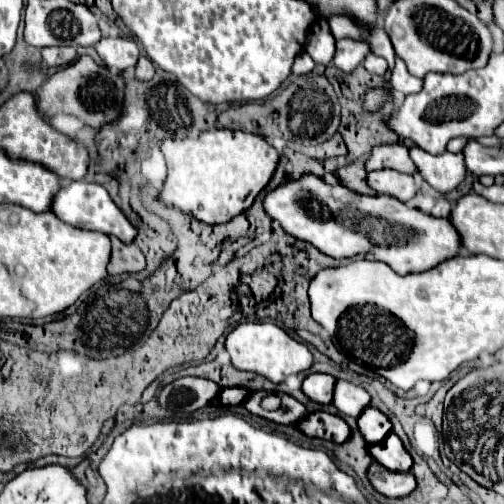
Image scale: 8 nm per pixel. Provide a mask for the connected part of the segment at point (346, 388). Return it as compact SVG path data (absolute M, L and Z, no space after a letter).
M337 380L335 382L333 406L341 414L347 414L347 416L357 418L361 414L361 410L367 408L369 404L371 404L371 396L361 386L351 384L351 382L345 382L345 380Z

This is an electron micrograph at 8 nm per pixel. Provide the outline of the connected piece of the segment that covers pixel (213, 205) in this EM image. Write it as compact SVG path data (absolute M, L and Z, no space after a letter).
M211 130L183 140L167 138L161 142L161 152L167 162L167 178L159 200L203 224L223 224L245 212L271 180L279 160L279 152L263 138L239 130Z

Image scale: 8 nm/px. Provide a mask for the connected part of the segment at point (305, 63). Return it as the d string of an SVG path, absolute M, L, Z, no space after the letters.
M299 54L293 64L293 74L309 74L315 68L315 62L309 54Z

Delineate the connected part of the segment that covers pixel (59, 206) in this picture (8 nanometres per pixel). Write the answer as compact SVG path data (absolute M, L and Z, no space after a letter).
M83 180L63 182L59 192L55 194L55 198L51 202L51 210L65 224L71 224L71 226L83 228L83 230L97 230L97 232L103 232L109 236L117 236L123 242L133 242L133 238L137 234L137 230L131 226L131 222L123 216L123 212L109 198L107 190L99 184L89 184Z

